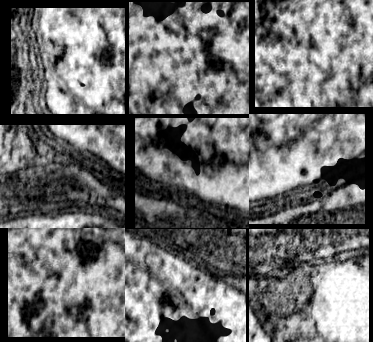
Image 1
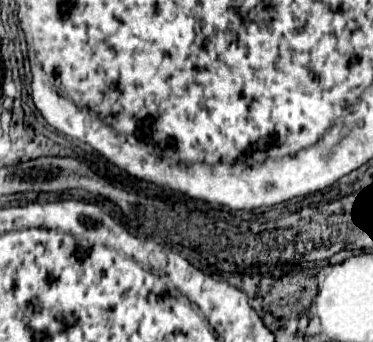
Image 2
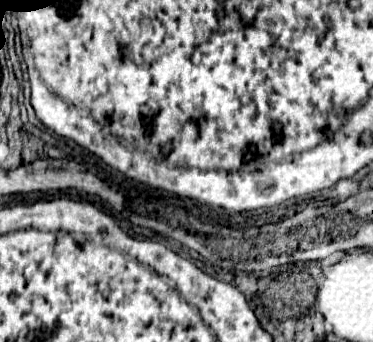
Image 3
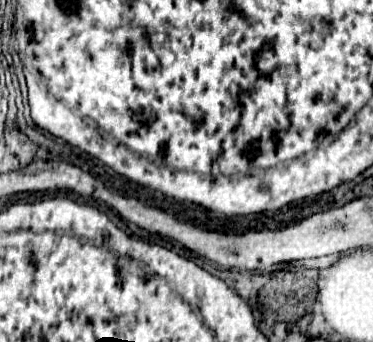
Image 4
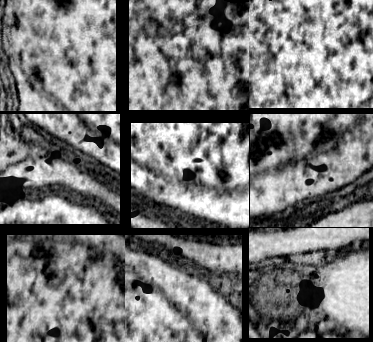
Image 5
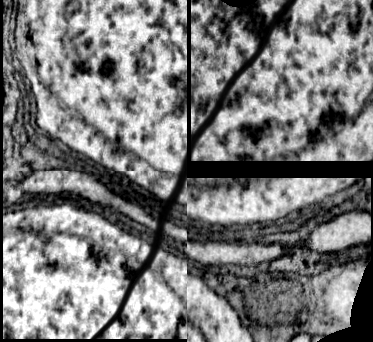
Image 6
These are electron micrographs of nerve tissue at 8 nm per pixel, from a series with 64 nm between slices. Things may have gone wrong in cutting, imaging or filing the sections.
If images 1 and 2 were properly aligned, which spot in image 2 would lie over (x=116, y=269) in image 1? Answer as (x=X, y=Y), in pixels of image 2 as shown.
(x=109, y=274)

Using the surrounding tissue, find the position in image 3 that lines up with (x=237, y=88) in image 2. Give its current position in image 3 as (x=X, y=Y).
(x=237, y=88)

